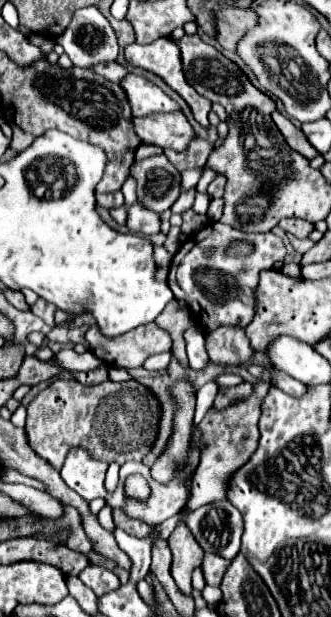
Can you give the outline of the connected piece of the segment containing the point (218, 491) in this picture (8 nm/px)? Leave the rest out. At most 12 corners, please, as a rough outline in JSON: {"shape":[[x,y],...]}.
{"shape":[[263,398],[207,416],[189,508],[227,498],[231,476],[257,450]]}

